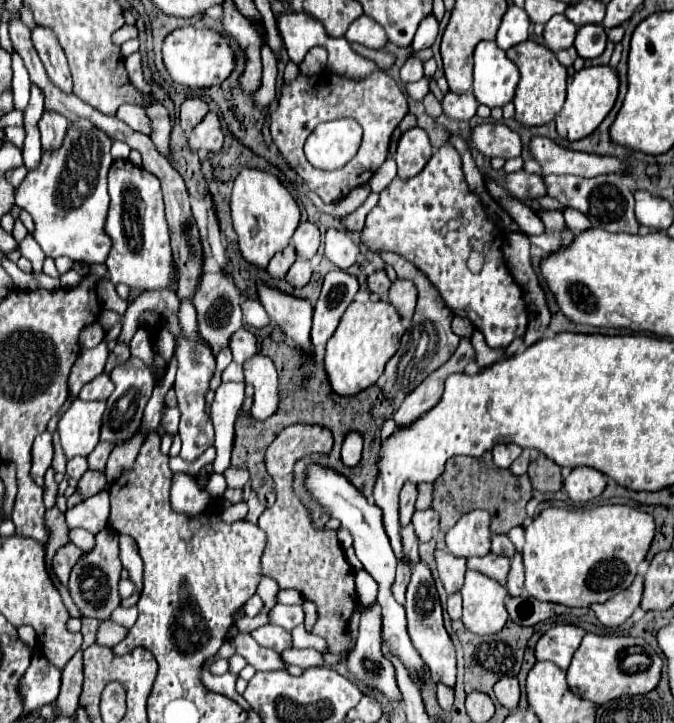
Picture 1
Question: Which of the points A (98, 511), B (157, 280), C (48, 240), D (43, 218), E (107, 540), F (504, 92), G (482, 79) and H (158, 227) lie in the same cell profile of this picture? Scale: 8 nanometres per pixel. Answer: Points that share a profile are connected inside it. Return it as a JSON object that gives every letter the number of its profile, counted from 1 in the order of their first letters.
{"A":1,"B":2,"C":3,"D":3,"E":4,"F":5,"G":5,"H":2}

